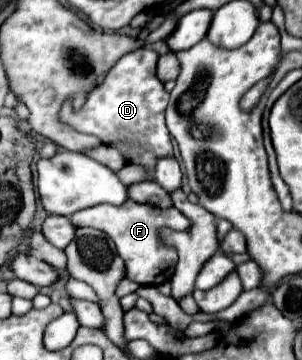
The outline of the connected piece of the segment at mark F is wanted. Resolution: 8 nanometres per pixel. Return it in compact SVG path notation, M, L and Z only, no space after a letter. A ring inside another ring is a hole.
M124 201L122 205L98 205L90 209L82 209L70 217L74 227L94 227L104 231L118 249L118 255L124 259L126 265L126 279L139 285L160 285L170 281L172 271L176 267L176 247L170 247L162 241L160 229L172 231L186 231L190 221L176 211L176 207L160 209L152 205L140 205L136 201Z

